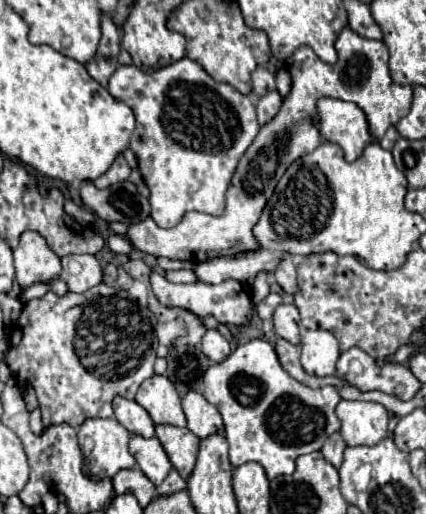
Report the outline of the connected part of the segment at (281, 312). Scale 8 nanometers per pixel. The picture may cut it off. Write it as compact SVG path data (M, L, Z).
M279 305L273 313L275 333L289 341L291 345L299 345L299 313L295 305Z

